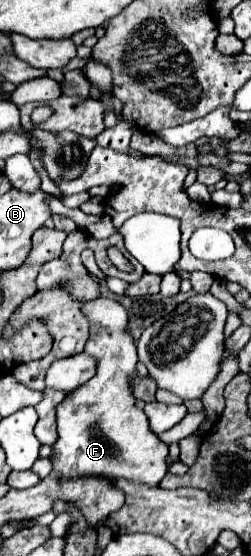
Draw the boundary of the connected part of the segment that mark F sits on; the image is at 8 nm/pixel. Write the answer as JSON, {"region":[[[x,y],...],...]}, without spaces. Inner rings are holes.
{"region":[[[95,298],[91,302],[83,302],[83,316],[89,320],[89,340],[85,344],[87,356],[97,360],[97,372],[87,384],[81,384],[73,392],[65,394],[63,402],[55,406],[57,416],[57,442],[51,446],[51,466],[53,472],[59,474],[59,480],[71,480],[81,476],[97,476],[109,480],[135,480],[147,486],[159,486],[163,476],[167,474],[167,444],[159,440],[157,434],[151,432],[149,420],[143,410],[135,406],[131,380],[137,376],[137,350],[135,340],[129,334],[129,318],[127,310],[111,298]]]}

